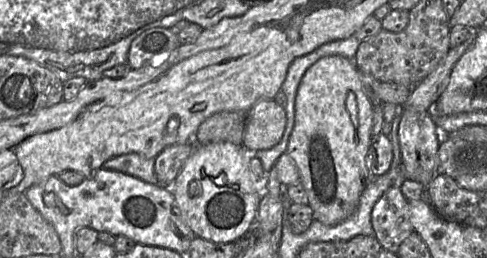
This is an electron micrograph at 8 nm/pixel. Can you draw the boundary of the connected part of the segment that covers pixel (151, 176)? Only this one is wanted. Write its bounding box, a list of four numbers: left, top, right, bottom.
[102,153,158,184]

